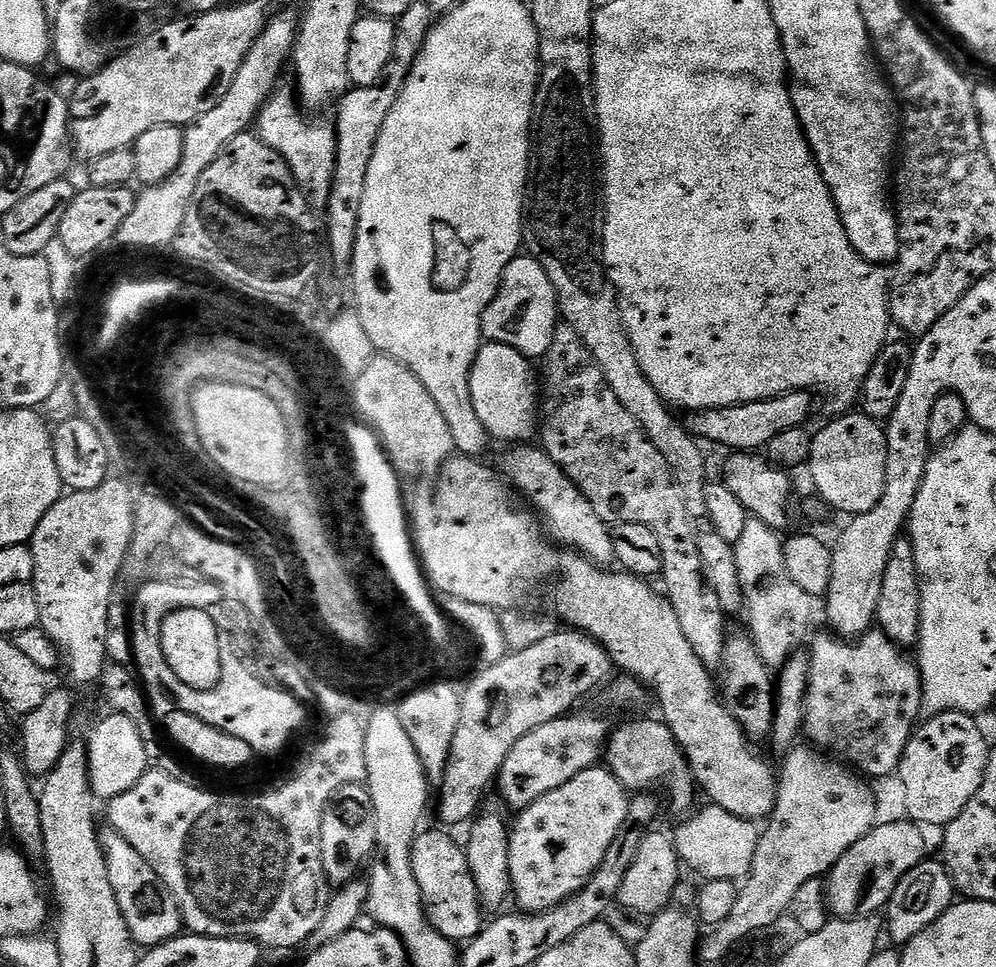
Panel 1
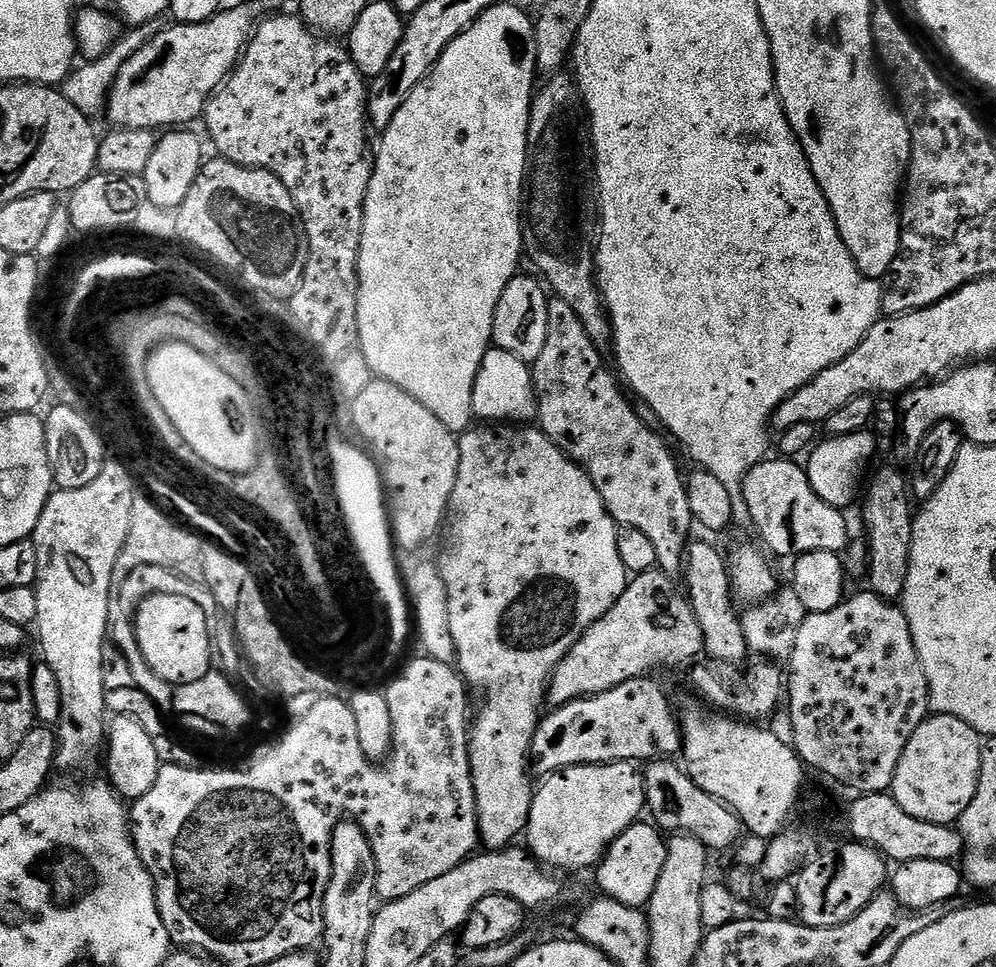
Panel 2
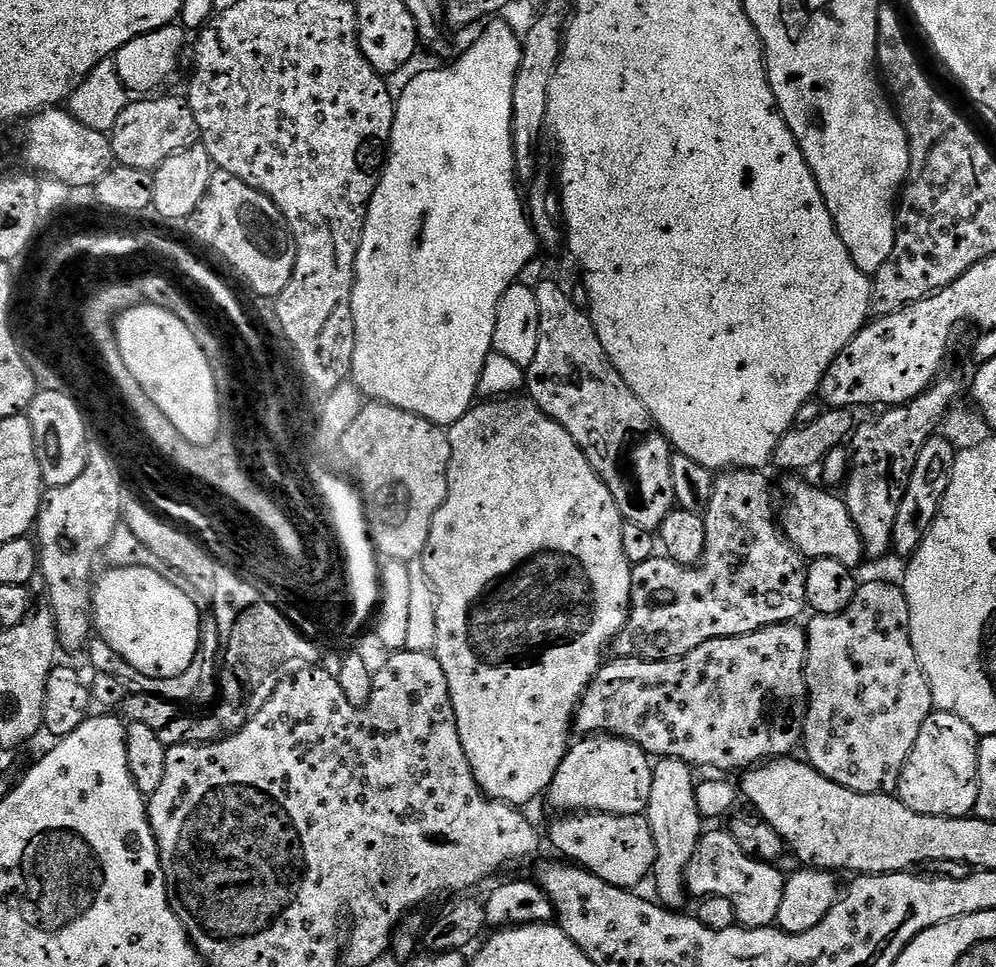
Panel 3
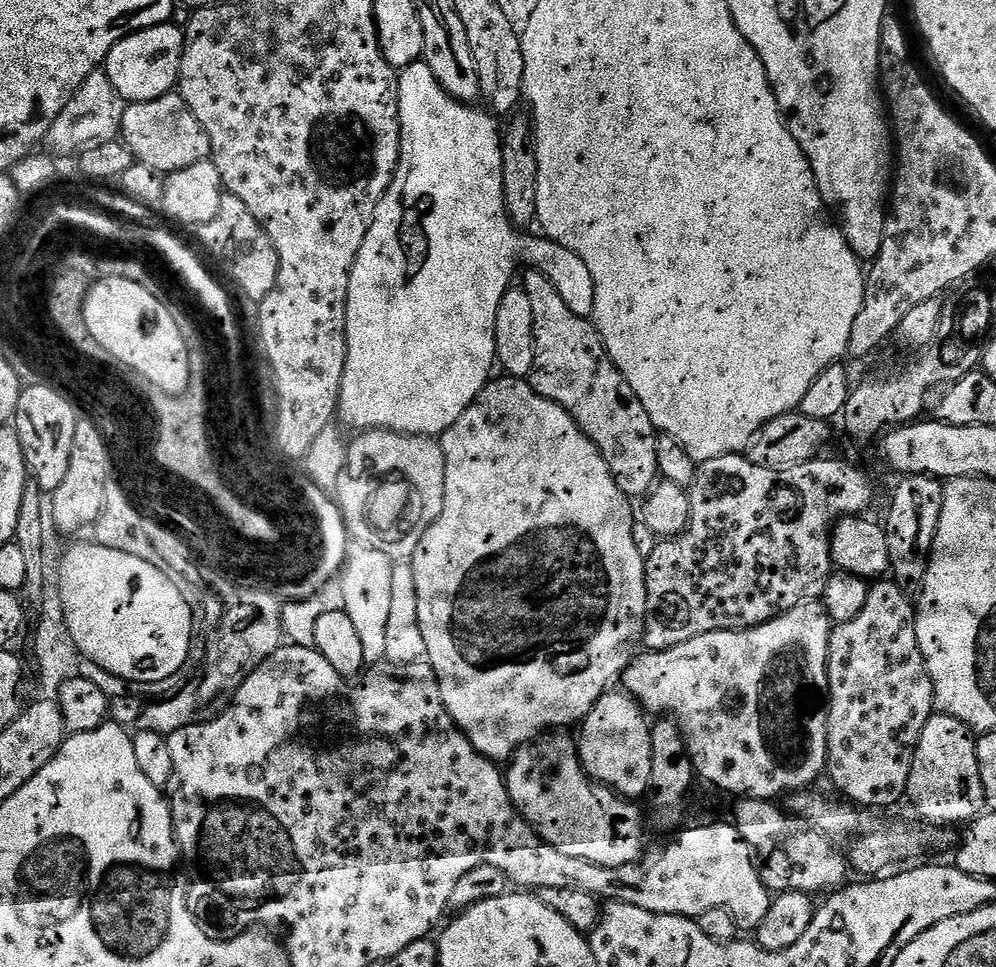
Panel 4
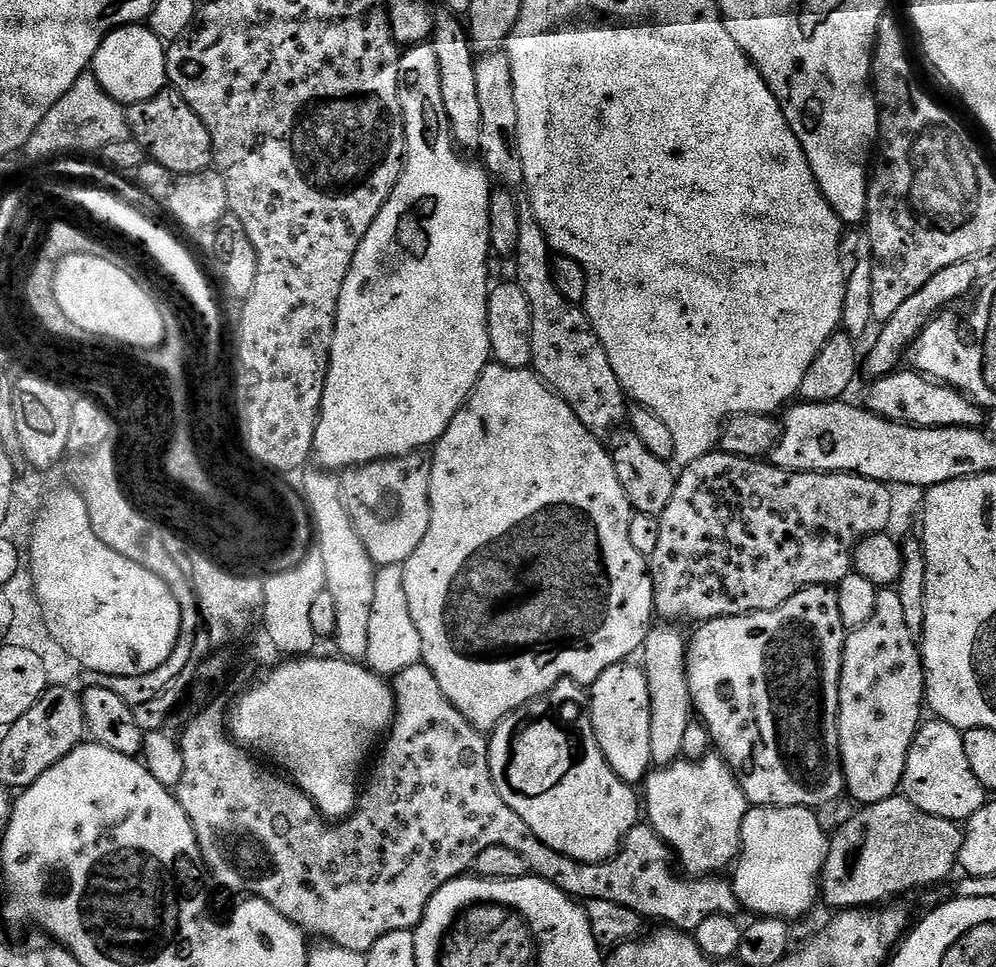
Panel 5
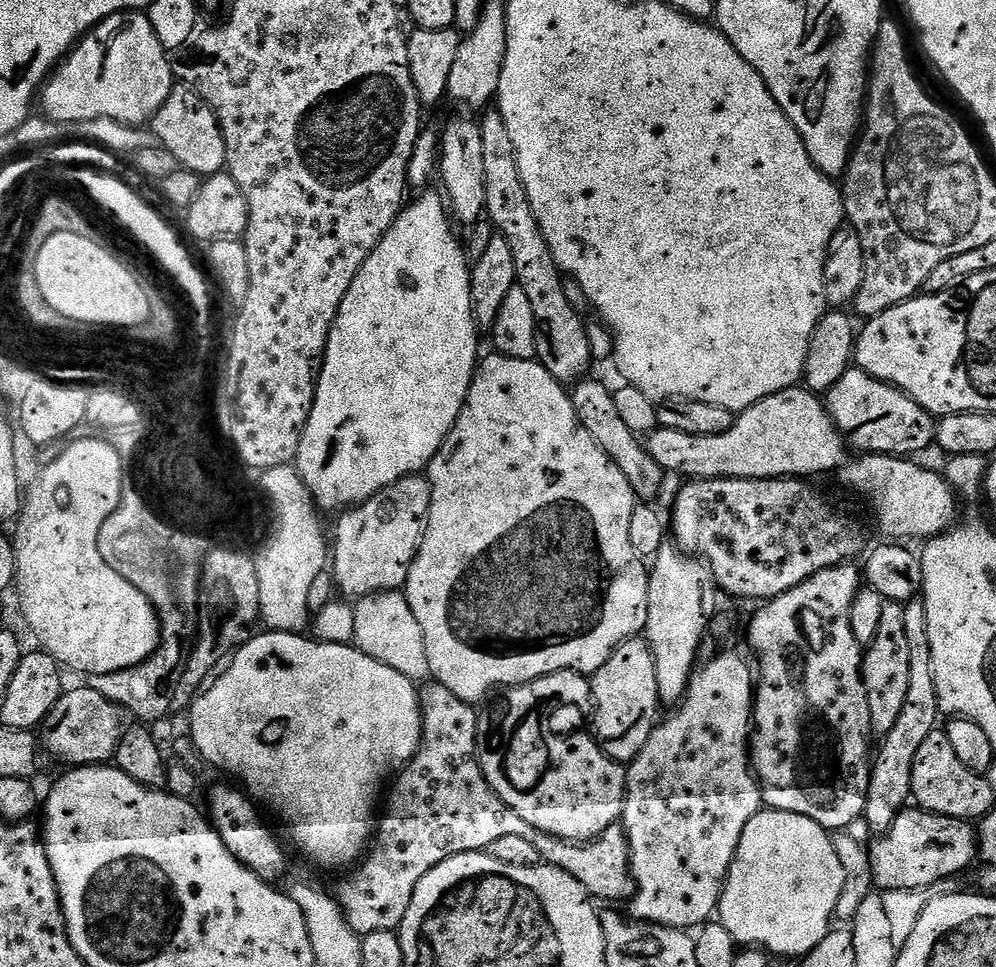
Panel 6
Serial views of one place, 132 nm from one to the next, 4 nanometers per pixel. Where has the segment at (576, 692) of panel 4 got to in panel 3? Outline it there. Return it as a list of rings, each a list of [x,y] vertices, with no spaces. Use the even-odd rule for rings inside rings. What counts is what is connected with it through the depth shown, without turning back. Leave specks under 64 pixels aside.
[[[504,395],[473,403],[471,410],[451,424],[447,433],[452,451],[448,463],[448,493],[438,514],[434,514],[434,522],[430,522],[430,538],[423,554],[425,574],[436,600],[437,642],[434,655],[442,666],[442,674],[446,674],[458,738],[481,792],[489,800],[525,806],[535,796],[543,797],[552,785],[554,774],[558,766],[562,766],[562,758],[570,747],[568,732],[572,728],[578,702],[600,665],[605,663],[604,651],[607,648],[609,651],[616,635],[628,621],[634,566],[626,558],[626,550],[622,550],[622,530],[626,521],[614,502],[614,494],[606,490],[602,478],[598,478],[594,466],[590,466],[586,454],[582,454],[578,442],[574,442],[574,438],[570,438],[570,434],[566,434],[566,430],[550,419],[527,395]]]

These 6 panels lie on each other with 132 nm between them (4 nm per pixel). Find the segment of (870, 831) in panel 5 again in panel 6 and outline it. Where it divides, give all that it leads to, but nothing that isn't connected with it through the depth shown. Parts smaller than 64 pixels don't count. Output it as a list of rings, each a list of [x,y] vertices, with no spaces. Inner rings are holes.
[[[918,806],[900,812],[886,835],[869,845],[871,881],[882,892],[928,888],[966,869],[979,855],[977,829],[967,820],[935,815]]]

